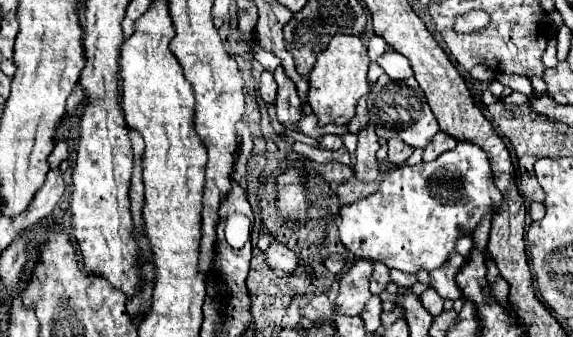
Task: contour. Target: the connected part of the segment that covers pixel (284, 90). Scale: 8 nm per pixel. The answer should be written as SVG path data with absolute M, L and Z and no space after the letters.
M282 66L276 68L274 78L278 82L278 96L276 96L276 102L274 102L278 122L284 128L290 128L294 132L302 132L298 128L298 122L304 118L304 108L302 108L302 100L298 96L296 84L286 76Z

